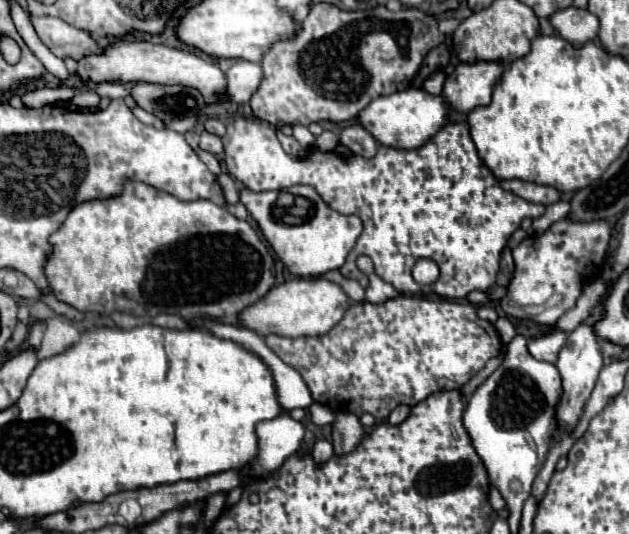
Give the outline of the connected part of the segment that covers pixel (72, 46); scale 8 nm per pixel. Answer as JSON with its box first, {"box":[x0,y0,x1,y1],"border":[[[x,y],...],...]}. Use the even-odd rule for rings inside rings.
{"box":[30,16,102,60],"border":[[[30,16],[30,22],[32,22],[38,38],[42,40],[42,44],[58,58],[72,56],[74,60],[78,60],[82,56],[102,52],[102,48],[90,38],[88,32],[78,30],[78,28],[62,22],[60,18],[54,18],[54,16],[34,18],[34,16]]]}

